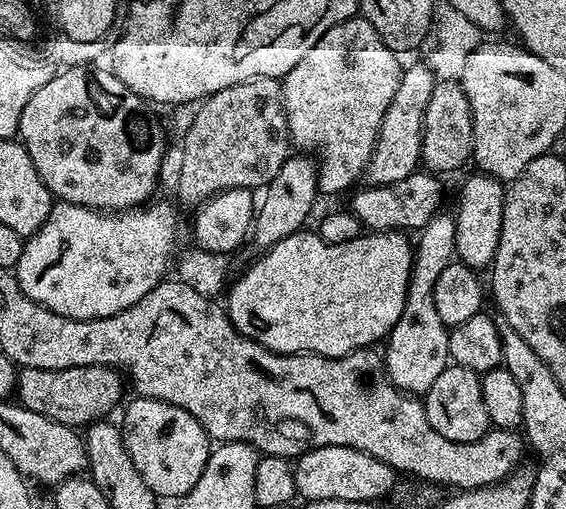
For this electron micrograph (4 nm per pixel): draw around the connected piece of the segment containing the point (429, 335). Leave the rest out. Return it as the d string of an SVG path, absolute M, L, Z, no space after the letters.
M445 215L433 216L431 222L427 222L425 227L420 229L418 236L421 237L415 240L413 270L409 275L409 289L405 295L403 314L399 318L399 322L395 322L395 326L390 330L383 344L385 372L389 375L390 382L400 392L410 394L429 392L431 385L435 383L435 378L439 378L439 374L443 374L443 370L448 368L451 363L449 359L450 329L443 322L443 318L439 318L439 310L435 310L435 298L433 297L433 287L435 282L439 282L439 274L443 274L443 270L447 270L447 266L454 263L455 260L455 226L457 221L452 215Z

